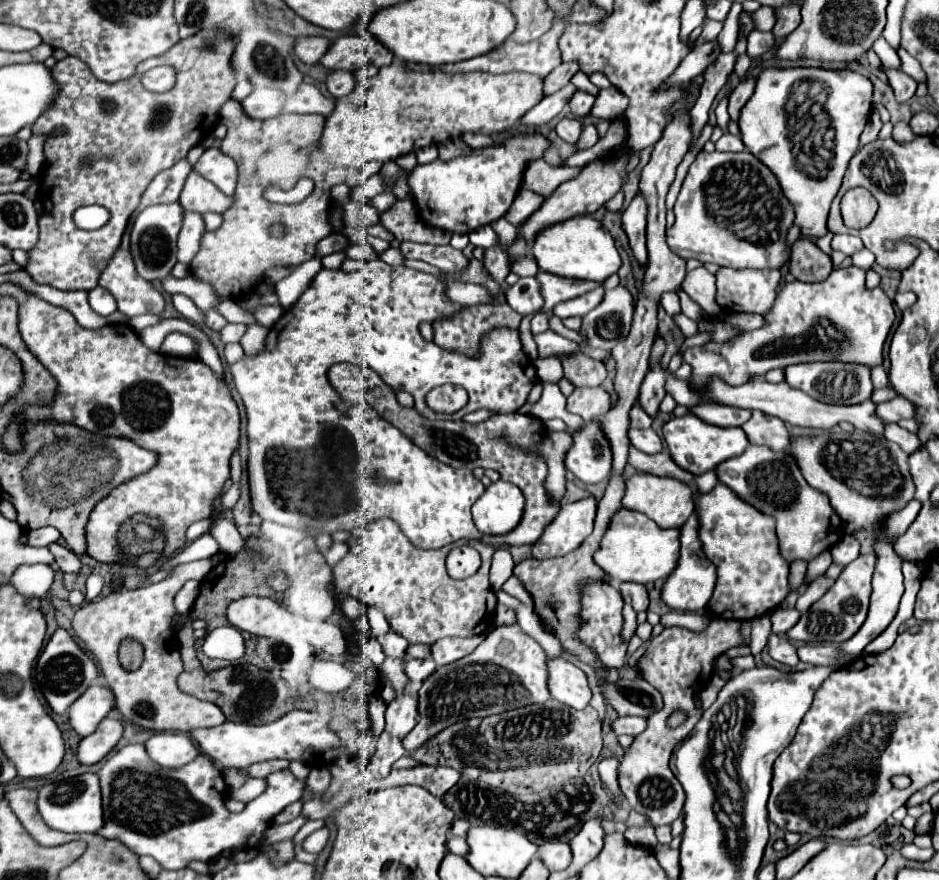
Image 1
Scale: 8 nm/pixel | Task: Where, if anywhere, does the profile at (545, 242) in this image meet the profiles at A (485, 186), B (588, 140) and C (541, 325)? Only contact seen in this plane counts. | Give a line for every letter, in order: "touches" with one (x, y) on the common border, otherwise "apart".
A: apart
B: apart
C: apart

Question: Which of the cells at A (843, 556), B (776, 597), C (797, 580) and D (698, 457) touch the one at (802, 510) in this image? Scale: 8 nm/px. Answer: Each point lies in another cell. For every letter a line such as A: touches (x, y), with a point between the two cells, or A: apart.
A: touches (837, 541)
B: touches (754, 507)
C: touches (799, 558)
D: touches (722, 462)

